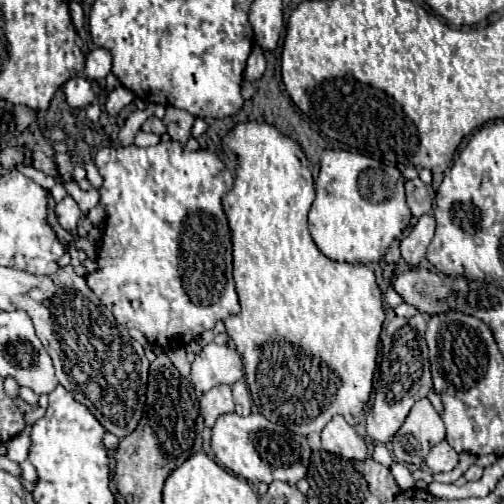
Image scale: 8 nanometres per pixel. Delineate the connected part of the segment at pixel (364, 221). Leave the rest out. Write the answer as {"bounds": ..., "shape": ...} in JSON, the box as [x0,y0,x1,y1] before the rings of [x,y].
{"bounds":[309,150,413,264],"shape":[[[325,150],[320,159],[320,171],[315,182],[317,196],[309,212],[309,230],[317,248],[327,258],[337,262],[351,262],[351,264],[381,262],[393,240],[401,236],[403,228],[413,218],[405,202],[405,178],[401,184],[399,176],[401,174],[397,170],[389,166],[385,168],[383,162],[373,160],[357,150]]]}

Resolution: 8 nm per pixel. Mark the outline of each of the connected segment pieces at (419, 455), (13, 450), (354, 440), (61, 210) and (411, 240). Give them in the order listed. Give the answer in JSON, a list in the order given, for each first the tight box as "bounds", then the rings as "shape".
[{"bounds":[393,398,445,466],"shape":[[[421,398],[411,408],[405,424],[393,436],[393,456],[397,462],[421,466],[429,450],[445,440],[445,426],[429,398]]]},{"bounds":[6,425,32,464],"shape":[[[27,425],[23,432],[12,438],[8,442],[6,456],[19,464],[24,461],[24,458],[28,458],[29,446],[30,446],[30,435],[32,426]]]},{"bounds":[321,416,367,462],"shape":[[[341,416],[333,418],[333,422],[329,422],[325,426],[325,430],[321,432],[321,448],[325,452],[343,456],[347,460],[361,460],[363,462],[367,458],[365,440]]]},{"bounds":[55,196,83,232],"shape":[[[67,196],[65,200],[61,200],[55,208],[55,214],[57,214],[57,220],[59,224],[67,230],[67,232],[73,232],[73,230],[81,230],[83,228],[83,218],[81,218],[81,210],[77,206],[77,202]]]},{"bounds":[401,214,435,266],"shape":[[[429,214],[421,216],[413,232],[405,240],[401,240],[401,258],[409,266],[419,266],[425,260],[425,252],[433,234],[435,234],[435,218]]]}]

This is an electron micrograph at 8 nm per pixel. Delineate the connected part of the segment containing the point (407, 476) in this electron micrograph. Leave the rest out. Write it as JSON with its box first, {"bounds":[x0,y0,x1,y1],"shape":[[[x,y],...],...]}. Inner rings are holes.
{"bounds":[390,462,415,491],"shape":[[[393,462],[390,472],[402,491],[414,488],[415,480],[412,477],[412,473],[404,465]]]}

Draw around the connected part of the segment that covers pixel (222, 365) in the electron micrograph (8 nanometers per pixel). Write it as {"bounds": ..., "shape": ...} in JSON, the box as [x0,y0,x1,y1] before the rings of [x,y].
{"bounds":[191,342,243,392],"shape":[[[215,342],[203,346],[203,350],[195,356],[193,364],[191,364],[191,382],[193,386],[199,390],[199,392],[207,392],[211,390],[213,386],[219,386],[219,384],[233,384],[237,380],[243,378],[243,364],[241,364],[241,356],[229,348],[227,344],[225,346],[217,346]]]}

